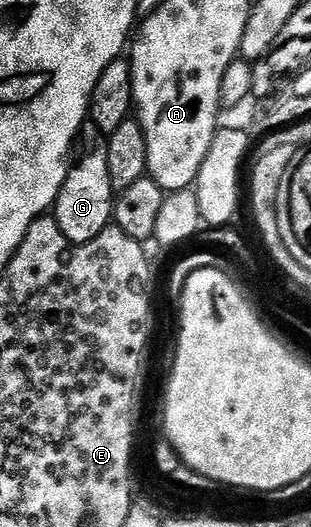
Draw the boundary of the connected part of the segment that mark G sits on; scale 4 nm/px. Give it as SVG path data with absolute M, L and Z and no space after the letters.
M85 121L78 135L80 159L68 167L68 175L54 203L58 228L70 241L89 242L106 229L114 218L114 191L110 184L110 160L106 135L91 121Z

